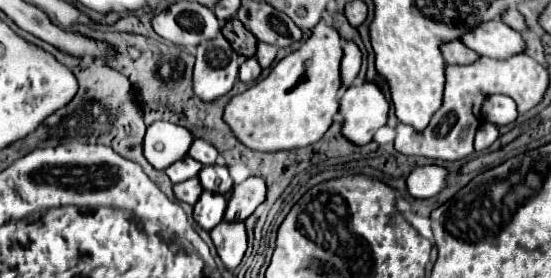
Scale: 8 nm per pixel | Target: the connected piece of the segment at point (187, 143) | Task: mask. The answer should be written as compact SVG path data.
M153 122L147 128L143 142L145 158L153 168L165 170L173 162L187 156L193 140L195 138L183 126L171 122Z

